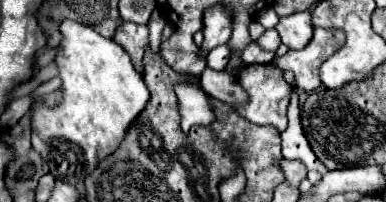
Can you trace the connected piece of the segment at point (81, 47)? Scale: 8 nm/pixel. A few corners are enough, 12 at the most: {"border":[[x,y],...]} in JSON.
{"border":[[61,24],[63,100],[33,148],[79,186],[149,102],[129,54]]}

